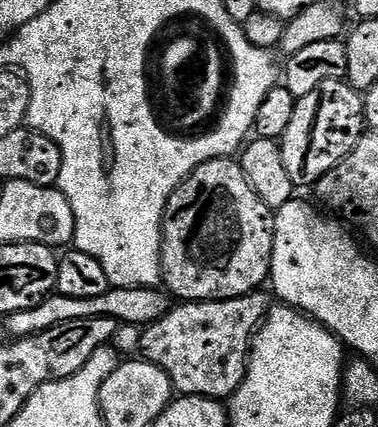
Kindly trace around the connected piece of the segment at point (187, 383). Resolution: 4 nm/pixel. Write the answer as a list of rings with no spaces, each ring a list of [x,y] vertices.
[[[257,290],[233,300],[198,300],[169,307],[166,315],[141,331],[139,355],[161,368],[177,393],[227,401],[242,386],[252,337],[268,314],[270,301],[262,293]]]

